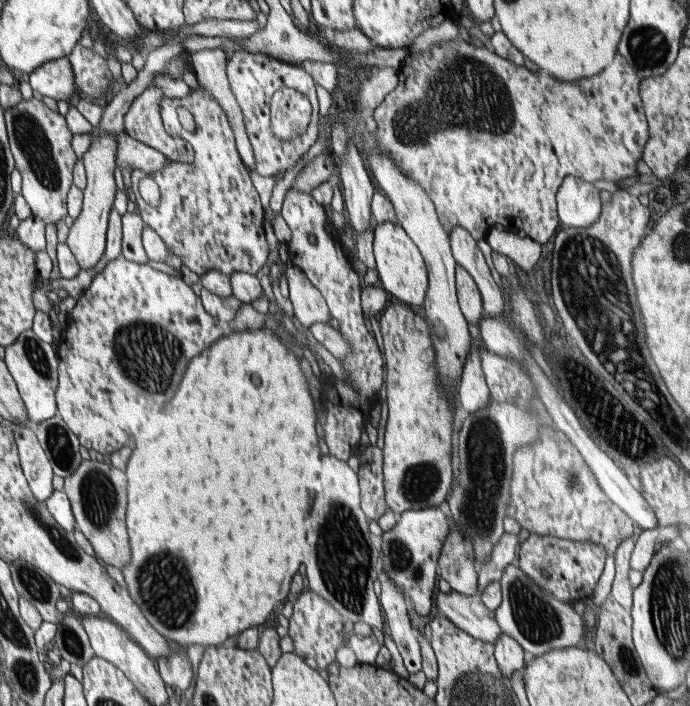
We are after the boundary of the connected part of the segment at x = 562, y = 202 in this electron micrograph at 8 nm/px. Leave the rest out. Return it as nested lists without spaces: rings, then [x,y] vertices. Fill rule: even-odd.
[[[565,176],[557,190],[557,216],[565,228],[587,228],[601,216],[599,190],[591,186],[591,182]]]

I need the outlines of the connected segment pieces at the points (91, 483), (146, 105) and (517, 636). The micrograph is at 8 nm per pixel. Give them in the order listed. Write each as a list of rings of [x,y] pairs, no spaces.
[[[91,456],[91,460],[83,460],[71,476],[63,476],[63,492],[71,502],[75,530],[83,534],[83,538],[93,546],[95,558],[121,568],[129,560],[129,544],[125,532],[125,516],[127,516],[127,476],[123,470],[113,464],[105,464],[99,456]]]
[[[153,82],[145,88],[129,106],[123,116],[123,126],[127,136],[137,142],[143,142],[161,154],[165,154],[171,164],[191,164],[193,162],[193,146],[181,138],[173,138],[161,130],[161,100],[163,90]]]
[[[509,564],[503,570],[499,586],[501,586],[501,604],[495,610],[495,620],[501,628],[501,634],[511,636],[525,652],[541,656],[553,648],[565,646],[575,648],[579,644],[585,632],[583,618],[571,610],[571,604],[555,600],[551,594],[543,592],[533,580],[527,580],[525,572],[519,570],[519,566]]]

